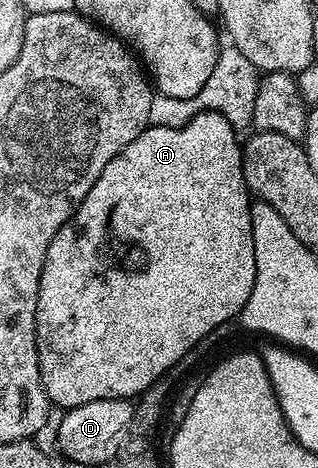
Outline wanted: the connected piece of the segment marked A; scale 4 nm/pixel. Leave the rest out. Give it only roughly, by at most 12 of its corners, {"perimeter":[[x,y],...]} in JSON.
{"perimeter":[[223,114],[148,126],[51,238],[50,405],[140,397],[257,267]]}

